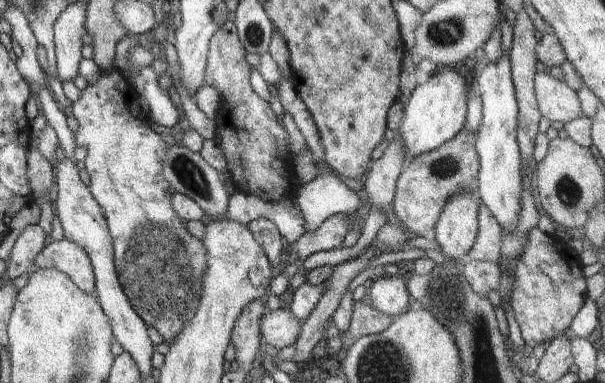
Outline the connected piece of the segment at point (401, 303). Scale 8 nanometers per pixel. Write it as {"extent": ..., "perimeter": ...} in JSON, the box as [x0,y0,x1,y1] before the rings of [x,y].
{"extent":[370,275,408,318],"perimeter":[[[384,275],[370,286],[372,306],[392,318],[408,310],[408,298],[407,286],[397,275]]]}

